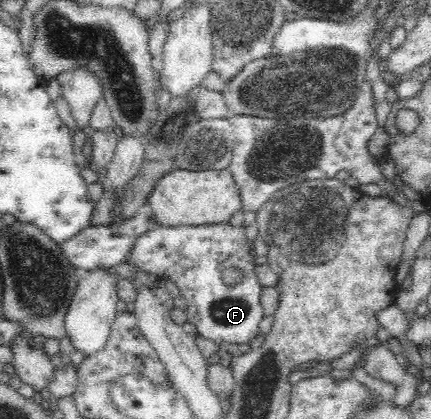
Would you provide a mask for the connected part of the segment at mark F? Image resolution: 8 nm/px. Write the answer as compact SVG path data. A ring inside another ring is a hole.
M227 222L204 226L156 226L152 230L146 230L136 239L129 254L129 262L145 270L150 276L154 274L157 277L168 276L178 286L184 300L186 300L187 322L194 324L196 334L200 334L200 336L212 340L218 345L221 342L229 342L230 344L250 343L252 338L258 336L258 324L265 314L262 312L260 304L262 285L258 282L254 272L254 268L257 266L254 263L255 254L246 242L244 234L246 231L242 225L232 226ZM231 266L239 268L243 277L240 283L227 286L222 279L222 272Z

